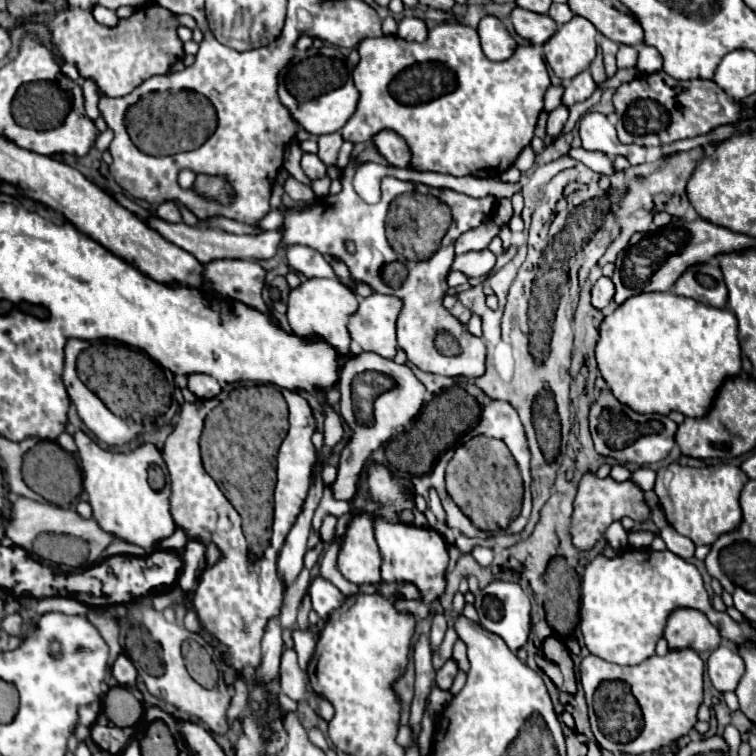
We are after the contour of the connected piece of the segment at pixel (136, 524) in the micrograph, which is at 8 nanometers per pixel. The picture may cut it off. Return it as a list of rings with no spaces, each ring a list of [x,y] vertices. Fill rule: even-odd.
[[[84,432],[74,434],[78,456],[82,464],[84,476],[84,492],[88,494],[88,502],[92,506],[92,518],[98,526],[112,534],[114,538],[136,544],[144,550],[156,550],[160,540],[174,534],[176,524],[170,514],[171,487],[164,482],[164,474],[158,466],[164,466],[162,454],[156,446],[144,444],[130,454],[112,454],[100,448],[90,436]],[[158,464],[158,466],[150,466]],[[148,468],[150,468],[150,484],[148,484]],[[162,490],[162,492],[154,492]]]

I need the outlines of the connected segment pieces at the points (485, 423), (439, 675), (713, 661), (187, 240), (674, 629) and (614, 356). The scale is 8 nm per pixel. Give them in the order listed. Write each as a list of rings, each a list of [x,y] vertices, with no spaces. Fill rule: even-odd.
[[[486,398],[482,404],[482,416],[478,426],[466,434],[467,438],[484,434],[490,438],[500,438],[510,448],[512,456],[516,458],[522,478],[524,478],[524,504],[530,508],[530,450],[524,434],[524,426],[518,418],[518,412],[508,404],[500,400]]]
[[[446,660],[446,664],[436,672],[436,686],[442,690],[448,690],[454,682],[454,676],[458,674],[458,666],[454,660]]]
[[[722,644],[708,658],[708,674],[716,690],[736,690],[744,674],[744,660],[734,646]]]
[[[158,216],[148,218],[148,226],[154,228],[156,232],[160,232],[168,242],[184,248],[186,252],[190,252],[198,262],[208,264],[212,260],[220,260],[220,258],[240,258],[240,260],[268,260],[276,254],[278,250],[278,238],[280,232],[262,232],[258,236],[236,236],[236,234],[228,234],[224,230],[214,230],[214,228],[194,228],[188,226],[184,222],[180,224],[170,224],[160,220]]]
[[[676,608],[666,620],[664,636],[670,648],[692,648],[696,652],[712,652],[720,644],[718,628],[694,608]]]
[[[650,292],[628,298],[612,314],[604,316],[598,332],[596,362],[600,376],[622,404],[640,414],[670,414],[676,410],[684,416],[700,418],[712,406],[716,390],[726,376],[740,374],[742,360],[736,316],[726,308],[712,308],[672,292]]]

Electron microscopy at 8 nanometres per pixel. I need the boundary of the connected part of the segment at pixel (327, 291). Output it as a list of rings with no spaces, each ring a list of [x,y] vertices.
[[[310,278],[302,282],[296,290],[292,290],[288,298],[288,322],[292,332],[304,340],[314,340],[314,338],[324,340],[338,352],[340,358],[350,354],[352,338],[348,332],[348,322],[356,310],[358,310],[358,296],[338,278],[332,280]]]

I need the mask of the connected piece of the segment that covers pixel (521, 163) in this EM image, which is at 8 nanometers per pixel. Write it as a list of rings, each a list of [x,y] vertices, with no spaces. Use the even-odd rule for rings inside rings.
[[[526,146],[522,152],[520,152],[520,156],[516,158],[516,162],[514,162],[514,166],[520,170],[520,172],[526,172],[526,170],[530,170],[532,166],[534,166],[534,150],[530,148],[530,146]]]

